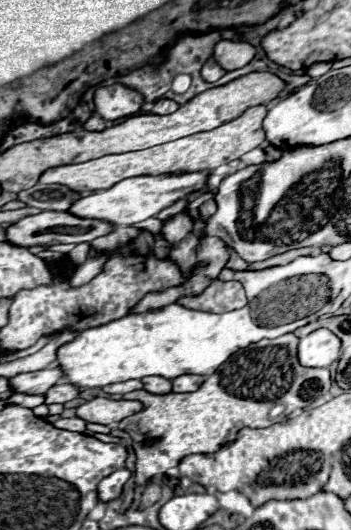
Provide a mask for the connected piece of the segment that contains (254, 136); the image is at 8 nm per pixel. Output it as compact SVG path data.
M264 105L250 107L244 111L238 119L228 121L212 131L196 133L190 137L182 137L164 145L156 145L150 149L142 151L132 151L132 153L120 153L120 155L104 155L100 159L92 159L86 163L78 165L62 165L48 169L42 177L40 183L60 183L70 187L72 191L86 193L86 191L102 191L110 189L122 179L128 177L138 177L138 175L160 175L160 173L184 173L184 171L212 171L224 163L230 163L234 159L240 159L244 153L260 147L266 141L262 121L266 117L268 109Z

